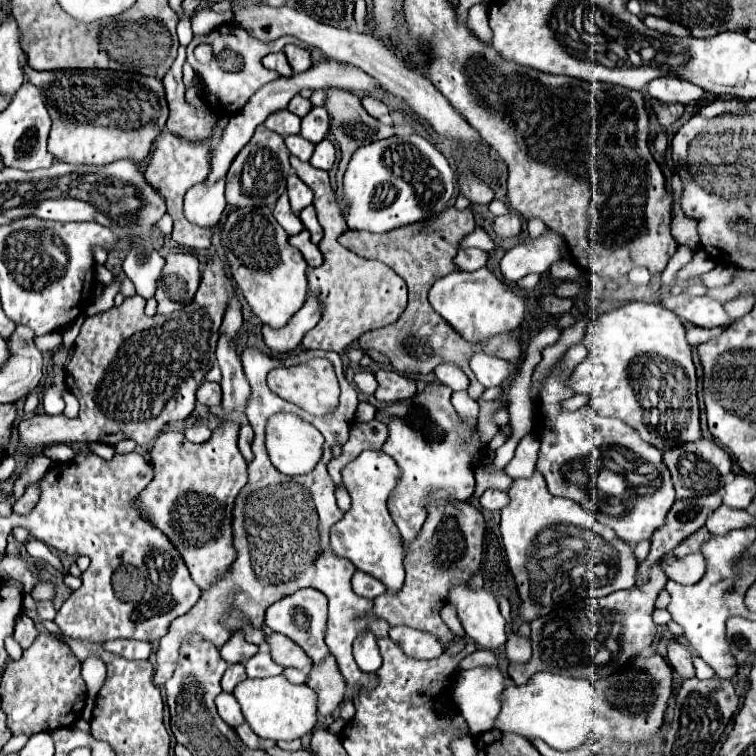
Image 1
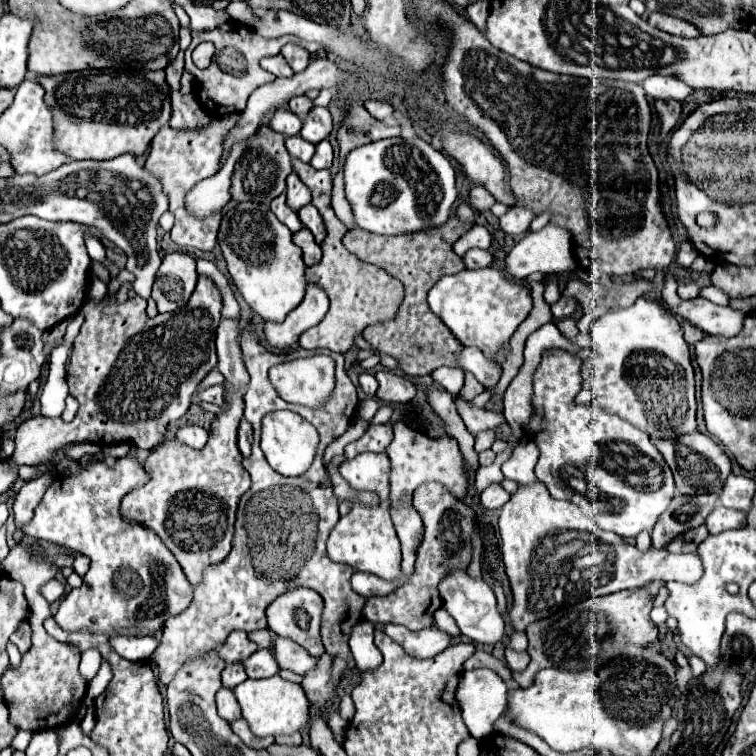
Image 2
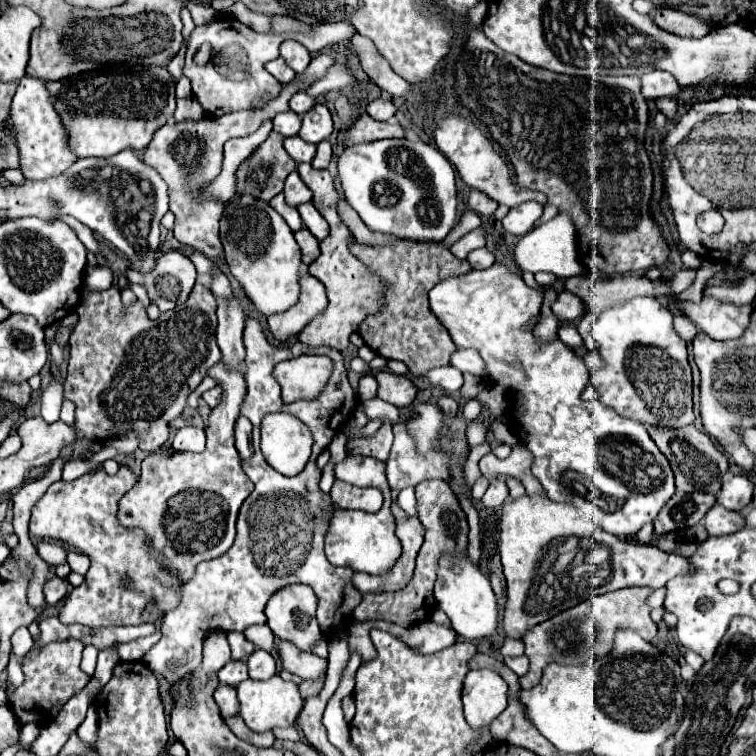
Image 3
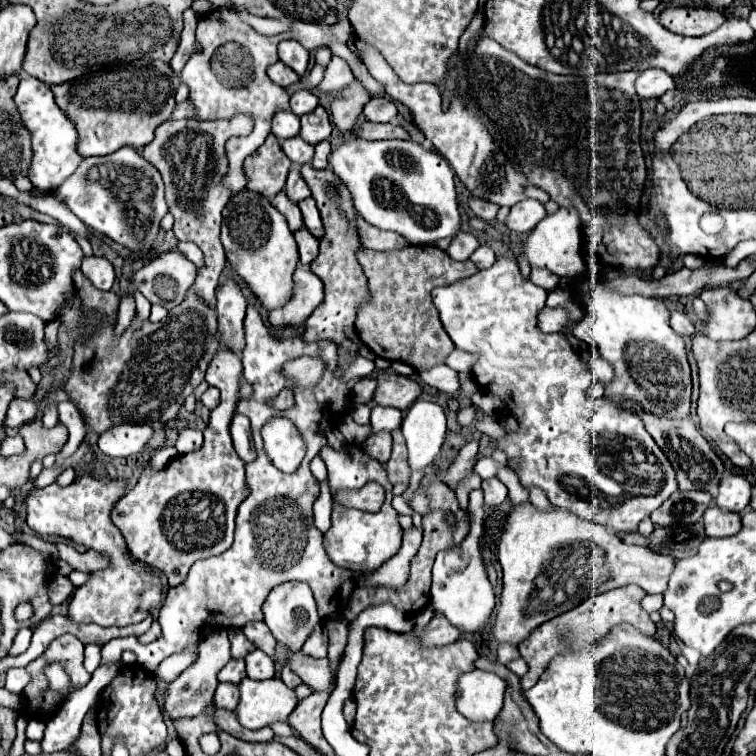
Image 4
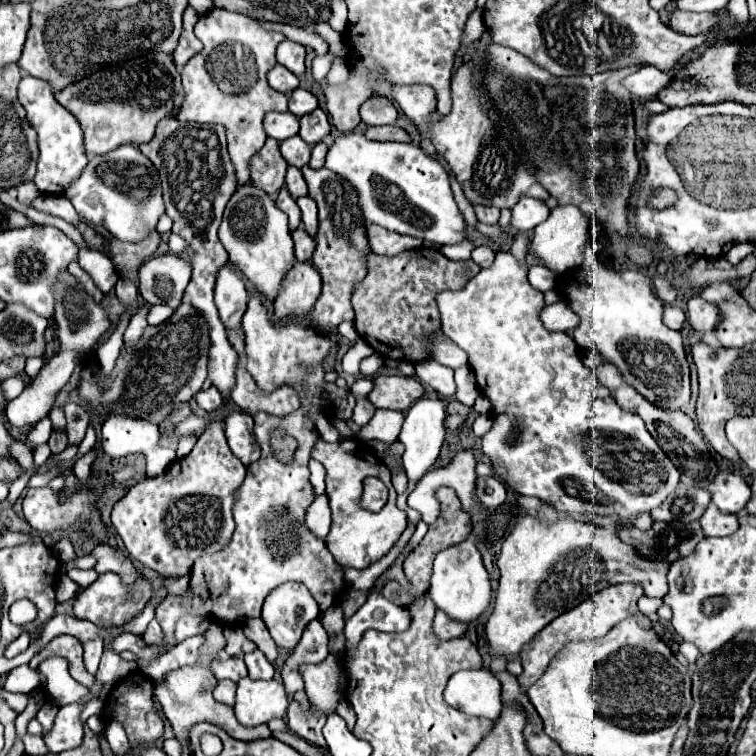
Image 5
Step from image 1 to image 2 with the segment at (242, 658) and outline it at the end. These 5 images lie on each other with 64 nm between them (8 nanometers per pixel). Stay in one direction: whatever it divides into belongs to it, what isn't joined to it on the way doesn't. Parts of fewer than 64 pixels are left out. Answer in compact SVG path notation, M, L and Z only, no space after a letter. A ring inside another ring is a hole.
M232 632L218 654L224 662L246 662L256 650L258 646L252 644L244 632Z

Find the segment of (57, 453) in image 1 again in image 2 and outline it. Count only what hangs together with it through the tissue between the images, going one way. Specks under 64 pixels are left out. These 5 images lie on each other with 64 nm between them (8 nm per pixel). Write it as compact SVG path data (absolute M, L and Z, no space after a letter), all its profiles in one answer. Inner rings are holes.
M86 443L71 445L71 448L65 449L67 458L72 460L80 460L84 455L97 455L102 451L100 444Z

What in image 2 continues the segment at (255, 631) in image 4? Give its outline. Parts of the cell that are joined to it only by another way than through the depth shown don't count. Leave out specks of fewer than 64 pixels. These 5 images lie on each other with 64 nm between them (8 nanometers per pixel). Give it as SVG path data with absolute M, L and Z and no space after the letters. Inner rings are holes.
M268 628L248 632L248 638L250 638L254 644L258 644L258 648L266 648L266 650L272 648L272 638L270 638L270 630L268 630Z

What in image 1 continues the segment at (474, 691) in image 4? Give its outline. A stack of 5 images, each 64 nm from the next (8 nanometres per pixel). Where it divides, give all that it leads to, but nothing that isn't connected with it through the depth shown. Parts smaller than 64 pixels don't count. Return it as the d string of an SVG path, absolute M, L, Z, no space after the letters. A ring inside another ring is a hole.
M496 668L464 670L456 676L454 686L452 686L452 700L458 704L458 712L460 712L460 716L464 716L472 736L480 736L480 734L492 730L492 724L494 724L494 720L496 720L496 716L500 714L500 708L502 708L500 696L502 696L504 688L506 688L504 676Z

